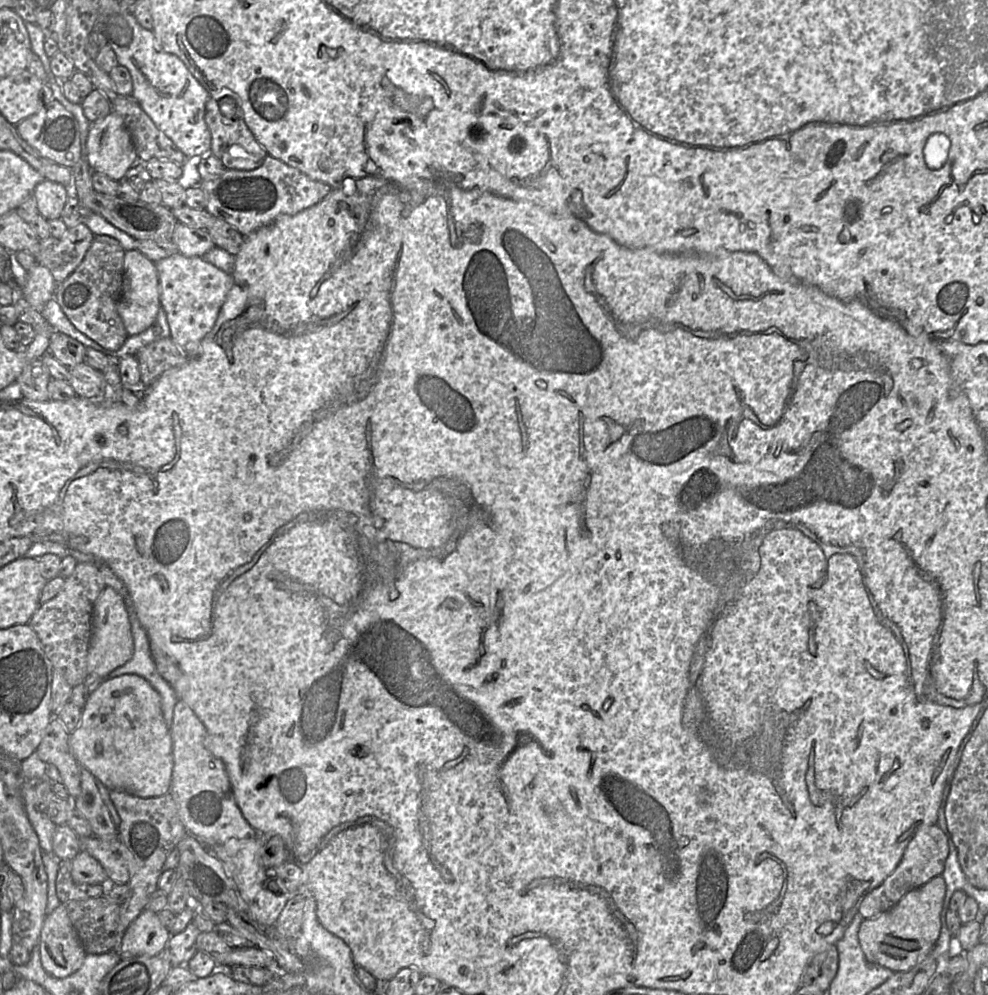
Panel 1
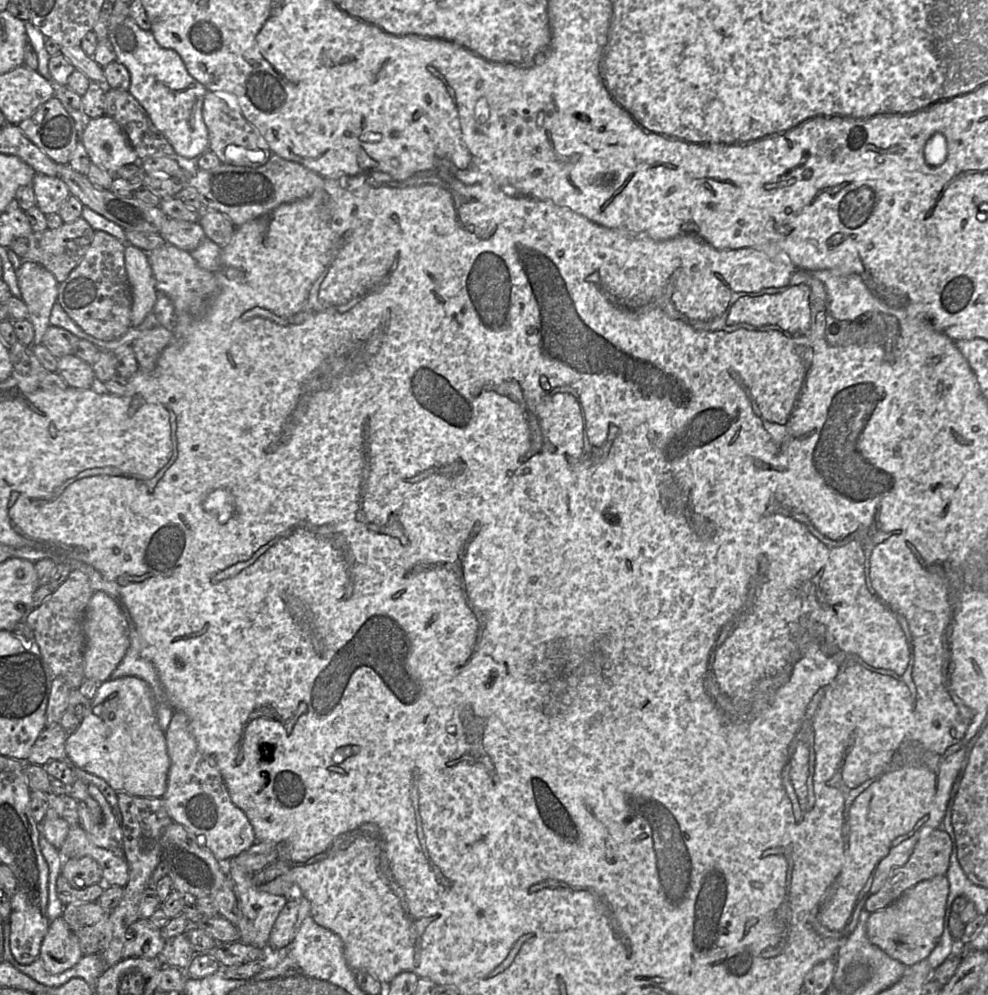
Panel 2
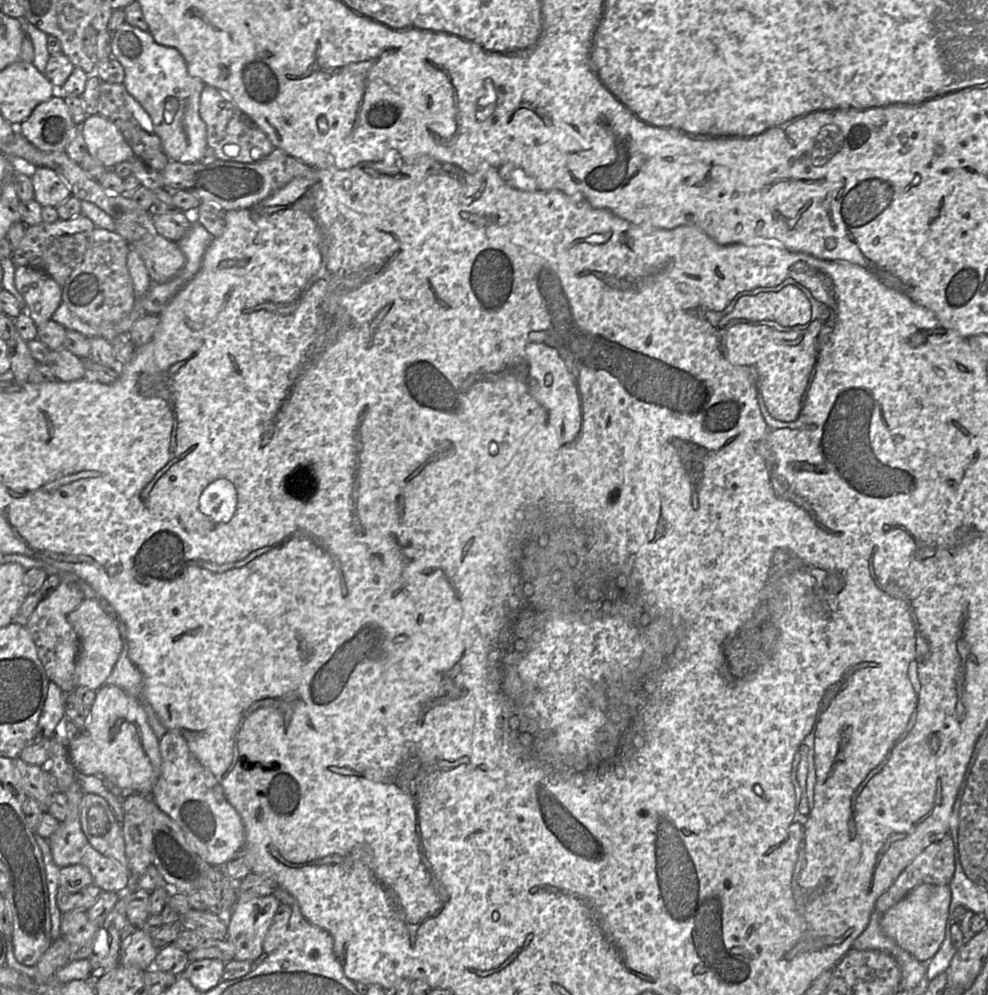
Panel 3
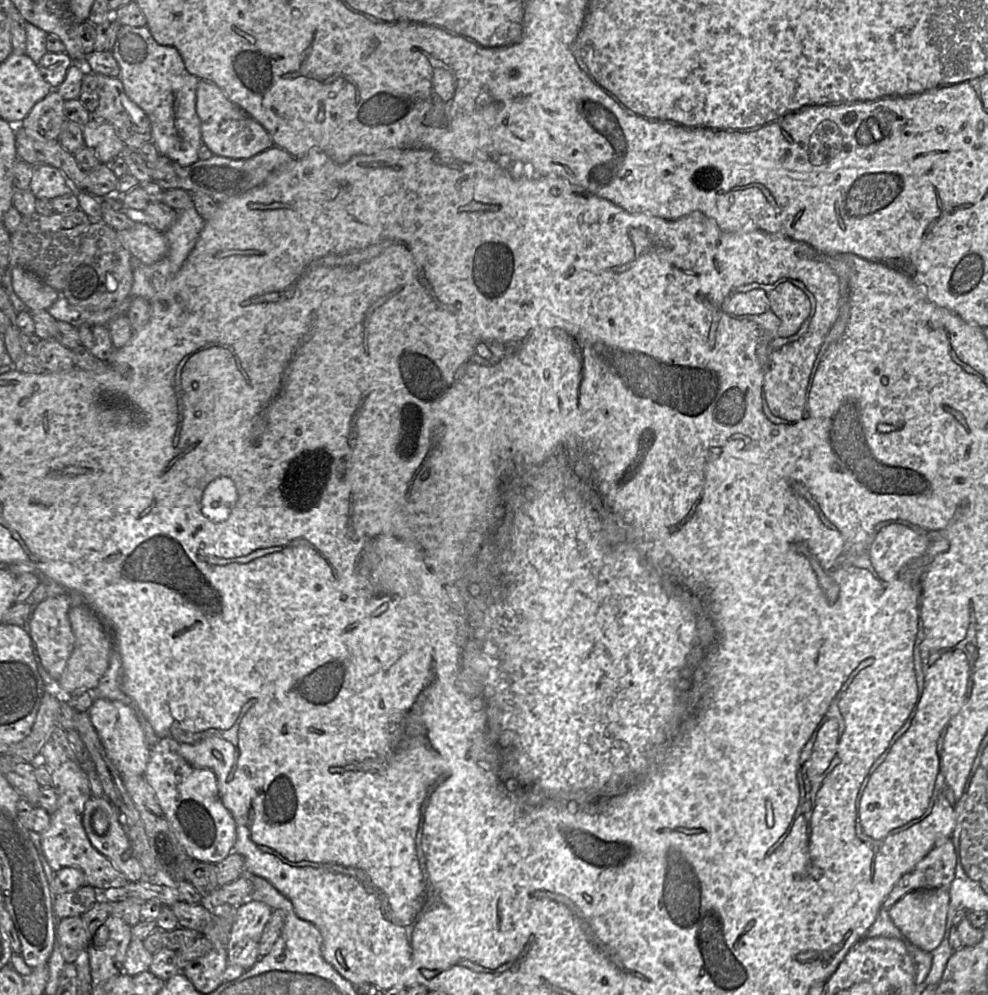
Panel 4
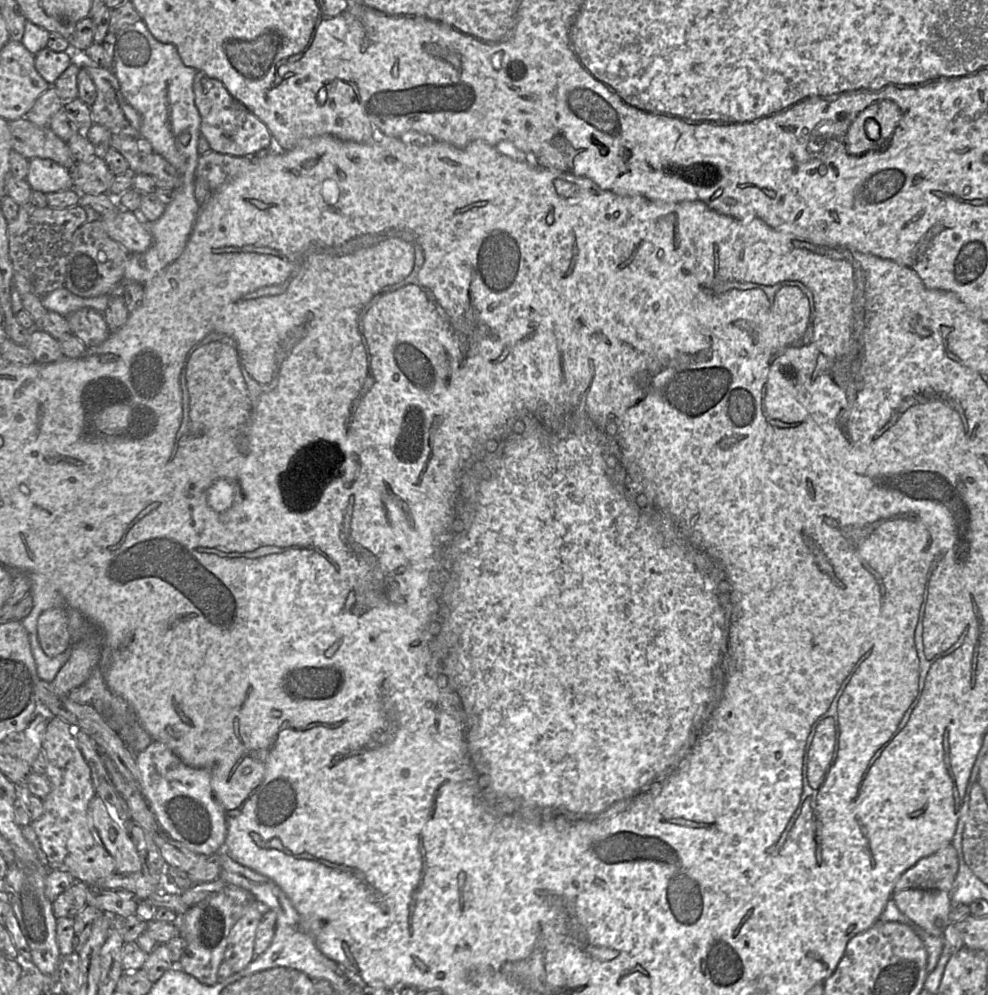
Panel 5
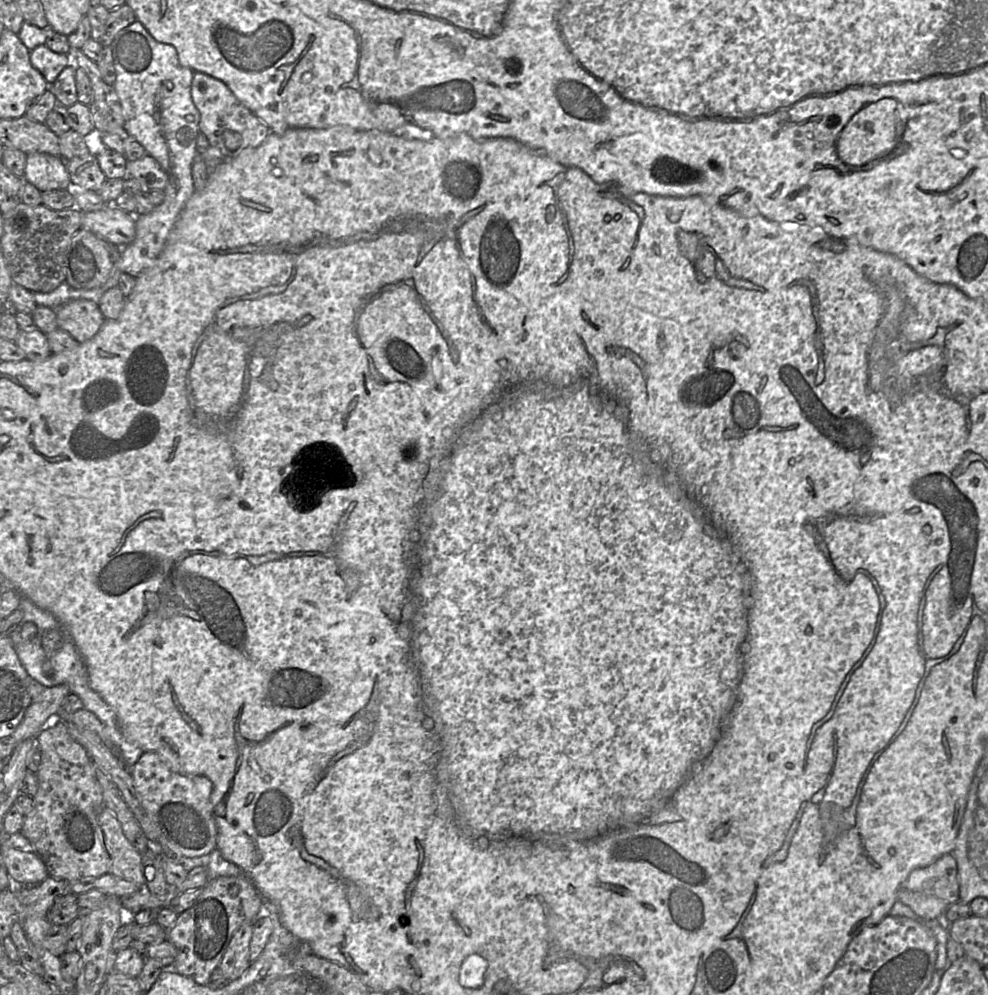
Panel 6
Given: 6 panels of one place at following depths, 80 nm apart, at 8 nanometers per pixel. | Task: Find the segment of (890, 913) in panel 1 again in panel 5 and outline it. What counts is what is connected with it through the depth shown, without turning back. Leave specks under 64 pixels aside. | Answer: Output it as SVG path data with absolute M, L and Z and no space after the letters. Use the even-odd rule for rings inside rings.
M909 889L893 892L894 900L899 911L908 917L917 926L933 936L943 936L944 929L950 923L949 912L951 910L950 893L945 891L926 891Z

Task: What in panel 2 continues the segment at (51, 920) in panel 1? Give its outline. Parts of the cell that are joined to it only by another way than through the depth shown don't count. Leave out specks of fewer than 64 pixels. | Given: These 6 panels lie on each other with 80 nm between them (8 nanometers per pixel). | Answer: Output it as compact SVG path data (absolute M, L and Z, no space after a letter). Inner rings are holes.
M63 916L50 921L39 957L46 971L51 974L59 974L72 968L83 957L78 939Z

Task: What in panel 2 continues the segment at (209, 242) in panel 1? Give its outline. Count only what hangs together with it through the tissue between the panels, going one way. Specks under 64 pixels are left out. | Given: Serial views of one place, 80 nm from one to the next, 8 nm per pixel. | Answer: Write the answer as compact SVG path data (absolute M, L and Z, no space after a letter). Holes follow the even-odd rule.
M169 217L164 221L159 234L167 243L188 252L196 249L206 237L199 222L176 220Z

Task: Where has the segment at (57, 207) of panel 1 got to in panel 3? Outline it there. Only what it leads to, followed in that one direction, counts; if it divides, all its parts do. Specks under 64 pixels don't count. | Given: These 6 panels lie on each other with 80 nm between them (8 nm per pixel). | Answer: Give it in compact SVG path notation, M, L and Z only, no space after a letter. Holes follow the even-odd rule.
M44 166L30 167L34 199L42 206L57 207L71 195L67 183L52 169Z

